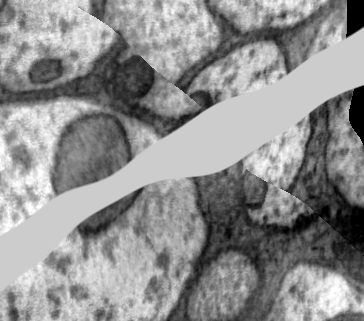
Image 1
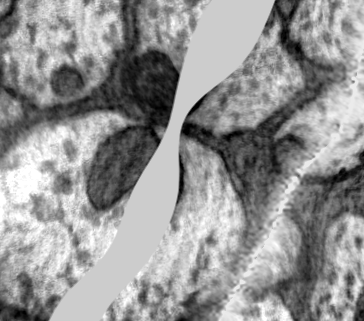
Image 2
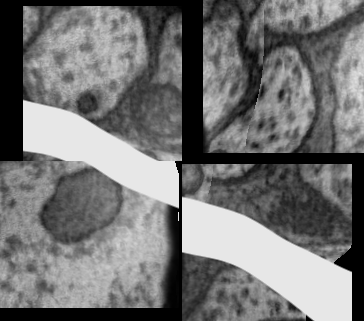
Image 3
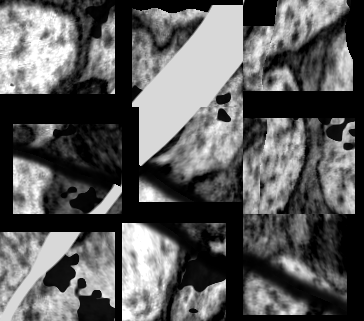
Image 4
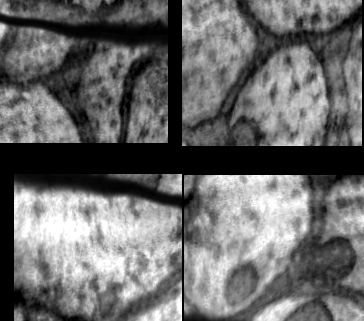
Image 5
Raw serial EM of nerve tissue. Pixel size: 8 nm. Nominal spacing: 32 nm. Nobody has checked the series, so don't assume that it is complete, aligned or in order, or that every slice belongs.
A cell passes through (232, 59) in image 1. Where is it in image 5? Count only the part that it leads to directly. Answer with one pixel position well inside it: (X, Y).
(288, 99)

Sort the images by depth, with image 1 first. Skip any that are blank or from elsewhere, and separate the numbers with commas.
1, 5, 2, 4, 3

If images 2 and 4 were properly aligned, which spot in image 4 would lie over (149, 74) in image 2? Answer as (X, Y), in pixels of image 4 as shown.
(100, 130)

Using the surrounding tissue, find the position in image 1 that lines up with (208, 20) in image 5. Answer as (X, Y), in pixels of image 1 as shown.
(173, 10)

